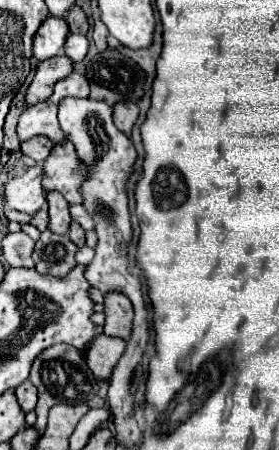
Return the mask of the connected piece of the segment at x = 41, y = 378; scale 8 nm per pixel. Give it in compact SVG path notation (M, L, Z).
M55 344L51 348L45 348L33 362L29 380L37 386L39 390L39 402L37 402L37 424L35 428L39 432L45 430L47 426L47 414L49 410L63 402L63 404L85 404L89 402L97 392L99 392L99 380L93 376L93 372L87 368L85 354L77 348L71 348L67 344Z

